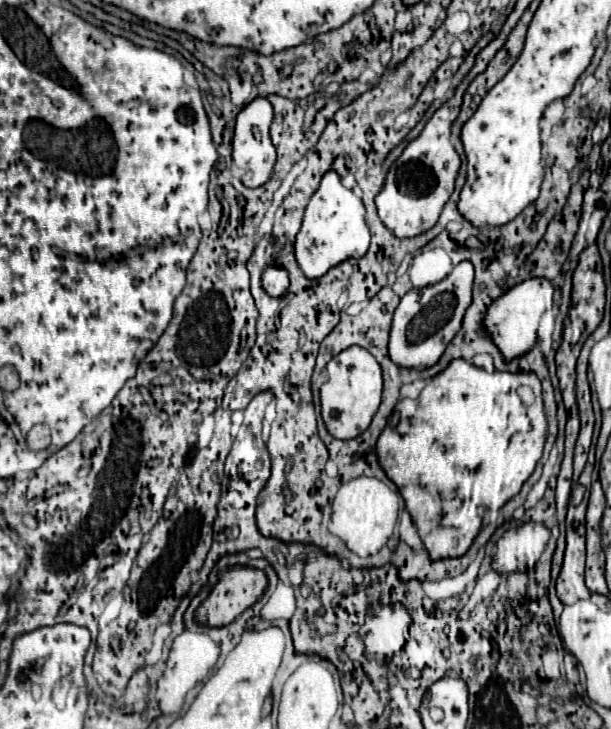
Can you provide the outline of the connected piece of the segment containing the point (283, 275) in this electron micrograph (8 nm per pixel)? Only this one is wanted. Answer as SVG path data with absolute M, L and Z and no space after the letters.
M270 264L262 274L262 288L272 298L282 298L290 286L290 278L284 266Z

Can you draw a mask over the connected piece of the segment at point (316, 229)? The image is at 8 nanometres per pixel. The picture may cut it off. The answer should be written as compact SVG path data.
M326 172L318 190L312 194L306 214L302 220L302 228L296 236L296 260L302 272L308 278L320 278L328 272L328 268L344 262L348 258L360 258L366 254L370 244L370 232L364 222L364 204L362 200L348 188L342 186L340 176L336 172Z

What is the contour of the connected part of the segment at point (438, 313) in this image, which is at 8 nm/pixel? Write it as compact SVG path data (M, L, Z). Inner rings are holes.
M460 262L444 280L404 294L394 312L394 322L390 330L388 350L392 362L406 368L422 368L436 364L448 342L460 330L462 316L472 302L472 280L474 266L470 262Z

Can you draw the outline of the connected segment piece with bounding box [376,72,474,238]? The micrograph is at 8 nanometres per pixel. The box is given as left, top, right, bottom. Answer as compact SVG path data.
M470 72L464 78L464 82L456 88L454 96L446 100L434 112L434 116L426 122L420 136L404 148L404 152L396 158L396 162L388 170L384 186L376 196L376 206L378 206L378 216L384 222L384 226L398 238L412 238L412 236L418 236L430 230L438 222L438 216L454 190L454 180L460 168L460 158L450 144L450 128L460 112L464 86L472 78L474 78L474 72Z

